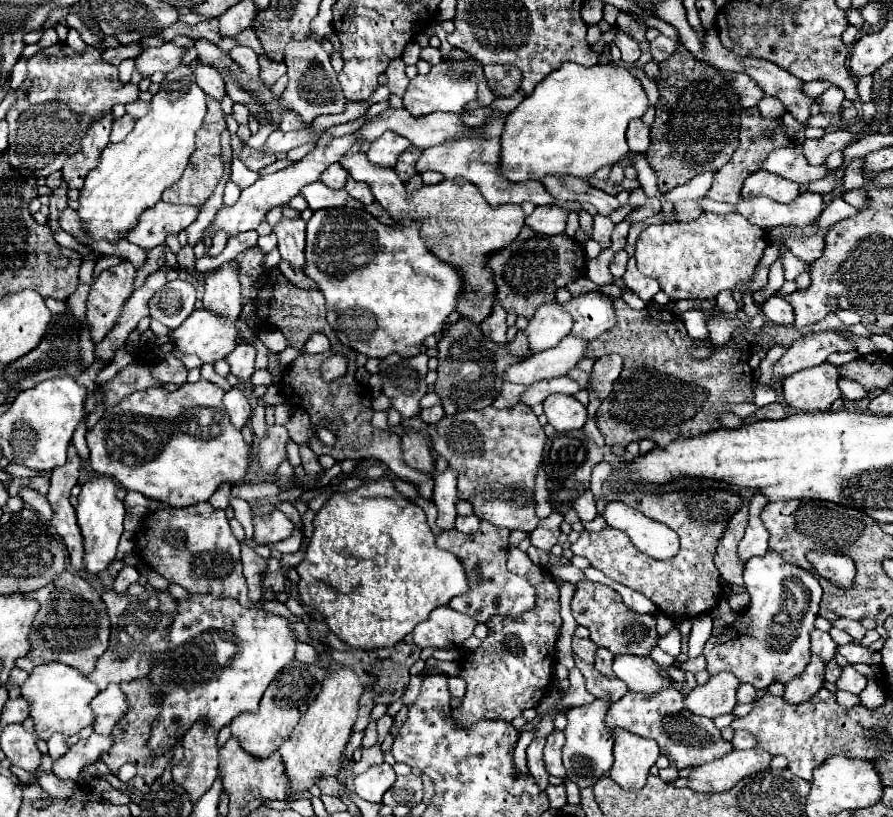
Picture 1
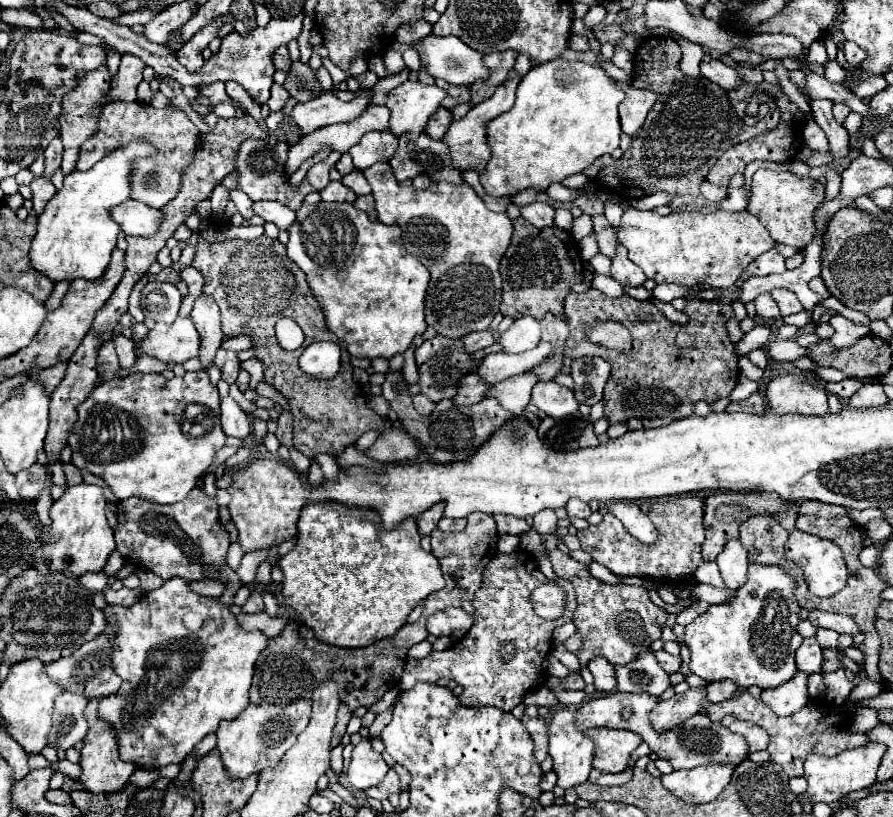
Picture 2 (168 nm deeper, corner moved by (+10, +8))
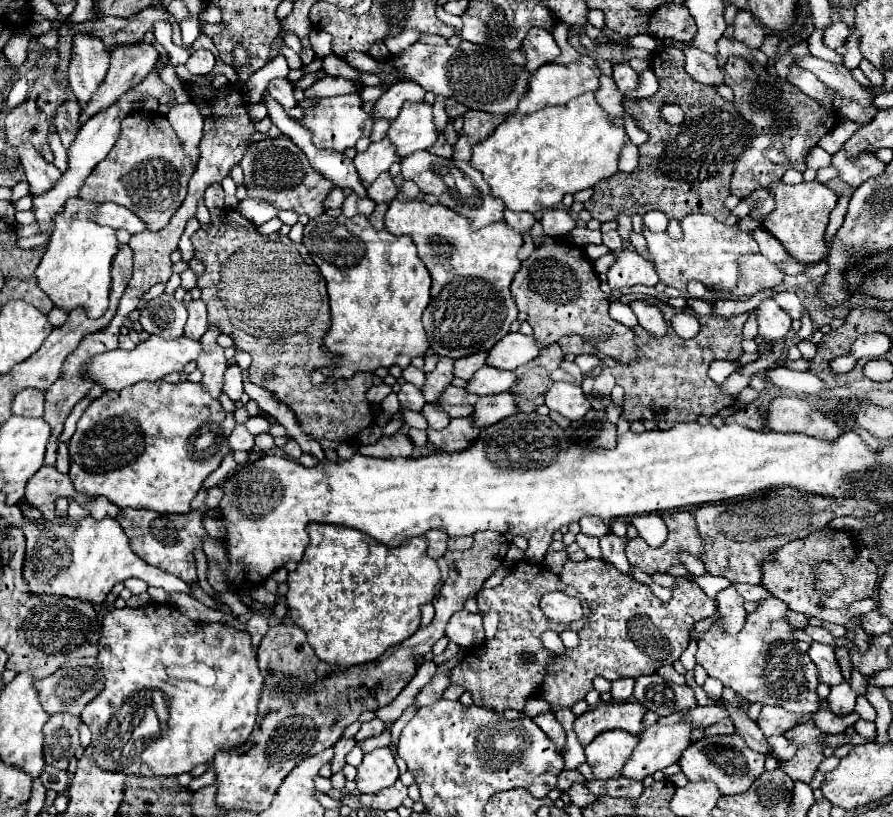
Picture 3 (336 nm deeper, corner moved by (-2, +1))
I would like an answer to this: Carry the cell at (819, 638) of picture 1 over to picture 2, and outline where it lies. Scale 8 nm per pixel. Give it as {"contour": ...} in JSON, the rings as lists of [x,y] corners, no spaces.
{"contour":[[[815,637],[803,639],[801,647],[797,649],[797,669],[807,671],[807,673],[821,673],[821,645],[817,643]]]}

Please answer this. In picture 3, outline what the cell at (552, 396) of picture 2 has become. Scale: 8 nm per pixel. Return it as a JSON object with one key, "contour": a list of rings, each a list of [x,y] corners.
{"contour":[[[553,382],[553,386],[545,392],[545,404],[549,410],[555,410],[569,420],[579,420],[591,410],[581,386],[569,382]]]}

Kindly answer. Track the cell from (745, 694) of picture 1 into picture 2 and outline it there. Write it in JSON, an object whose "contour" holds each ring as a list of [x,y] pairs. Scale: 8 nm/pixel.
{"contour":[[[729,679],[725,681],[719,681],[719,683],[711,683],[709,685],[709,701],[711,703],[721,703],[721,701],[727,701],[731,697],[735,697],[739,685],[731,683]]]}

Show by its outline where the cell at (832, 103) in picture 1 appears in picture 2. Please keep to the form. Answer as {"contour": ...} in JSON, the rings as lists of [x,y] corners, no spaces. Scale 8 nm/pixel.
{"contour":[[[827,61],[825,63],[825,79],[831,83],[843,83],[845,81],[847,71],[841,69],[841,65],[837,61]]]}

